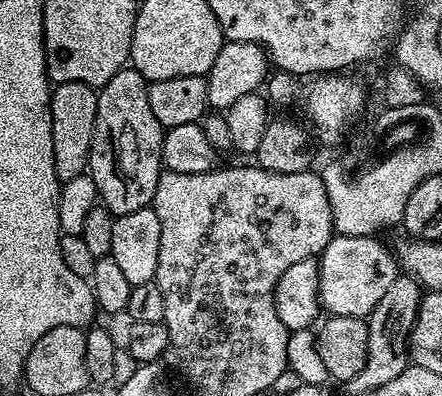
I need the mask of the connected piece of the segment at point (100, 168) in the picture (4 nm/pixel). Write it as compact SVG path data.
M126 67L111 75L108 83L100 86L97 95L95 131L91 139L87 173L95 183L100 204L112 211L114 218L131 215L131 211L150 208L153 204L155 187L163 172L161 148L165 129L159 123L159 119L155 119L155 111L151 111L149 87L150 82L145 80L145 76L138 69Z

